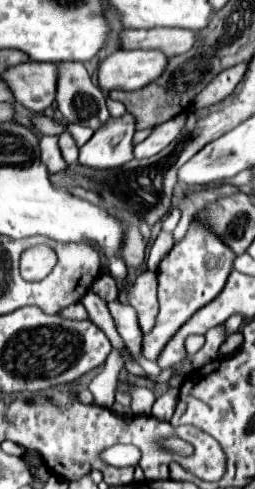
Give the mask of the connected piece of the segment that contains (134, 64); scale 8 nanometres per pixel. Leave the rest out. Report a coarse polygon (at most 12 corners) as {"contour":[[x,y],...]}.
{"contour":[[117,50],[99,64],[101,90],[139,90],[167,66],[159,50]]}

